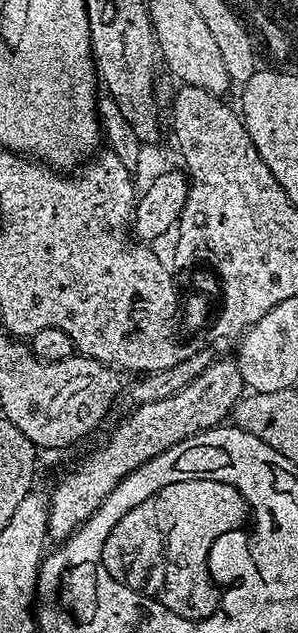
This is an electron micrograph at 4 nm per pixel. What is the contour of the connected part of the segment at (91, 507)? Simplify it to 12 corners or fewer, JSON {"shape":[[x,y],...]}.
{"shape":[[237,360],[134,405],[49,490],[49,540],[71,537],[136,467],[233,414]]}

